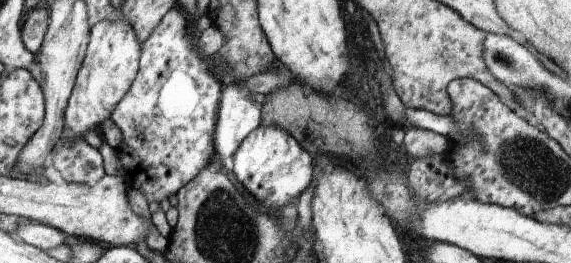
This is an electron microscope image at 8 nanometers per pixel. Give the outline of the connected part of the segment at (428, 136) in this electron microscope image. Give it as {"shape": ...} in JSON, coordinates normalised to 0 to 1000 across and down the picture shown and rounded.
{"shape":[[[716,487],[708,513],[709,574],[723,605],[737,605],[755,586],[778,586],[785,529],[771,506],[741,487]]]}

